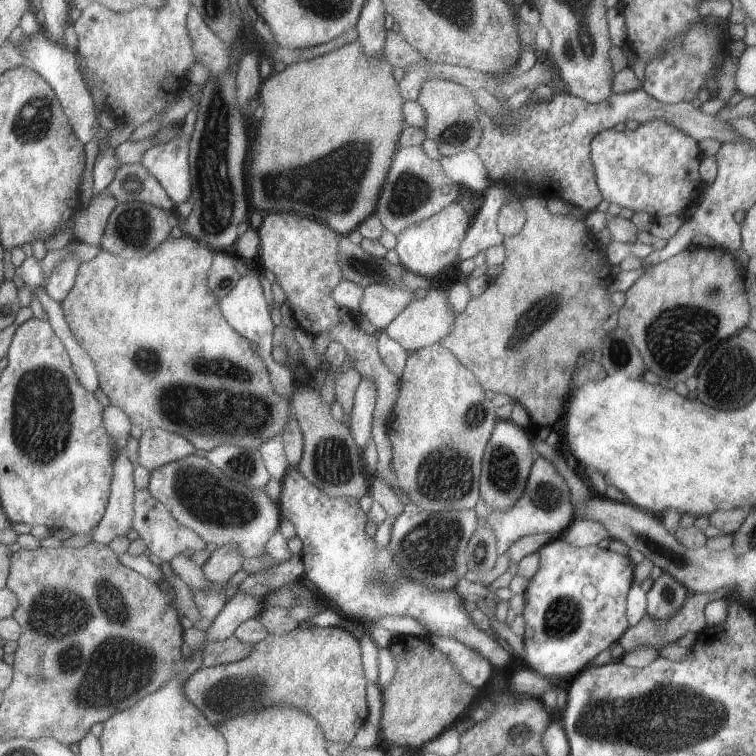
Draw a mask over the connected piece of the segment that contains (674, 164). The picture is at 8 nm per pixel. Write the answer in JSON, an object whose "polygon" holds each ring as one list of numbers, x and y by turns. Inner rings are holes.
{"polygon":[[648,120,636,130,616,131,606,129,600,131,591,142,591,158,595,170,596,182,604,200,615,202,621,207,630,208,634,212,648,212,659,219,670,214,683,215,684,210,698,200,704,190,704,182,699,173,702,159,699,141,678,130,664,120]]}

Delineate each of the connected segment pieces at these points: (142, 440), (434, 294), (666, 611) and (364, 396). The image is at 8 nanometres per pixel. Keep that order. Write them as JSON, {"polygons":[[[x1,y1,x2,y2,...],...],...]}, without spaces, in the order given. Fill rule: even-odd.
{"polygons":[[[161,428,143,431,139,438,140,456,137,465,144,466,151,473,170,462,194,455,196,448,186,438]],[[434,287,427,289,428,294,423,299,416,299,396,320,393,320,386,328,385,332,396,340,404,350,415,350,432,346,434,343,440,343,442,338,446,338,452,332,454,326,454,312,448,304,448,298,443,290,437,290]],[[663,572,647,592,647,612,652,618,668,622,680,612,690,593,670,573]],[[362,378,355,392,353,409,348,428,358,448,363,452,372,437,373,412,376,406,376,386,374,380]]]}

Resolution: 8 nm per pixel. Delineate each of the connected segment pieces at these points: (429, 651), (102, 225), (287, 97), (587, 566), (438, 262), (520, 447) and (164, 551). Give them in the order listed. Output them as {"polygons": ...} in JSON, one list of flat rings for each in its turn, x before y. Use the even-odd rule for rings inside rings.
{"polygons":[[[408,634,393,636,389,649,396,660,396,672,392,682,382,690,380,729,390,745,420,753,427,742,457,725,460,716,476,698,478,688,468,684,448,656,426,637]],[[108,188,96,192,96,196,91,198,86,211,77,211,73,217,74,239,100,247,100,240,106,232,110,214,118,203,116,198,108,192]],[[356,39,322,56,314,57,312,60,291,64,282,72,273,71,268,78,262,80,260,100,264,106,264,115,258,122,256,138,250,138,248,151,248,162,250,162,250,166,248,166,248,174,250,174,248,199,252,200,254,208,258,208,262,212,266,210,266,192,268,192,268,210,304,214,304,216,322,221,340,235,348,235,351,231,356,230,364,218,368,218,375,212,379,194,390,170,390,164,392,164,392,156,399,149,399,138,406,125,403,114,405,100,400,96,400,88,398,88,398,81,393,76,392,67,384,53,380,58,366,58,362,44]],[[556,536,550,542,546,542,540,550,539,554,539,566,534,576,530,579,530,582,524,592,526,598,526,604,523,610,522,616,524,616,524,622,526,622,526,630,523,634,524,650,526,656,522,658,519,663,528,665,533,668,538,674,542,676,557,676,565,678,574,678,575,675,588,667,588,663,600,654,600,652,612,648,616,643,619,642,620,637,630,624,628,624,628,618,626,618,626,598,630,590,631,584,634,581,634,567,635,565,630,561,628,555,620,555,609,549,603,549,598,545,590,545,586,547,576,547,568,542,564,541,561,536]],[[460,202,449,204,446,208,426,218,423,222,412,224,406,230,397,234,397,243,394,248,399,256,400,264,418,276,432,280,439,275,446,266,458,261,460,244,464,242,468,228,472,222,471,216]],[[498,419,483,456,480,476,480,496,490,510,512,508,526,490,528,477,536,455,532,436,513,420],[494,468,494,470,492,470]],[[147,488,137,490,135,494,132,528,136,530,139,538,144,540,150,552,156,554,163,562,170,562,176,554,182,552,191,554,206,548,206,542,196,532,176,521,176,518,170,514,170,510,162,502,156,500]]]}

